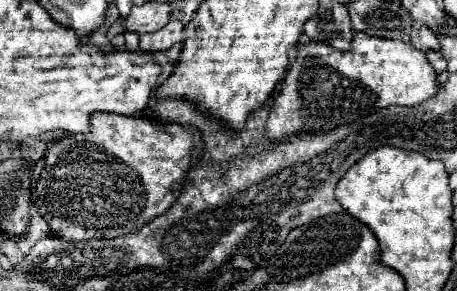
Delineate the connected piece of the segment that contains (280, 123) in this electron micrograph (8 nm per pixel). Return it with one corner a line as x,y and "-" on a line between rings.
362,31
354,33
348,51
310,39
294,47
294,59
270,107
264,139
276,145
292,135
328,133
390,105
420,105
430,99
436,89
436,71
414,45
370,37

